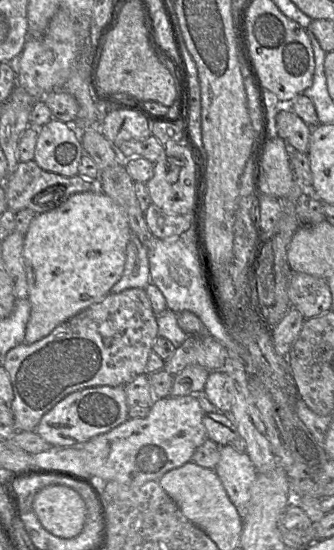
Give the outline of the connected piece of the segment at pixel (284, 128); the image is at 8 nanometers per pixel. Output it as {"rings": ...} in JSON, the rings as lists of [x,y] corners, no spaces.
{"rings":[[[276,106],[275,122],[277,135],[295,150],[307,153],[310,127],[289,106]]]}

